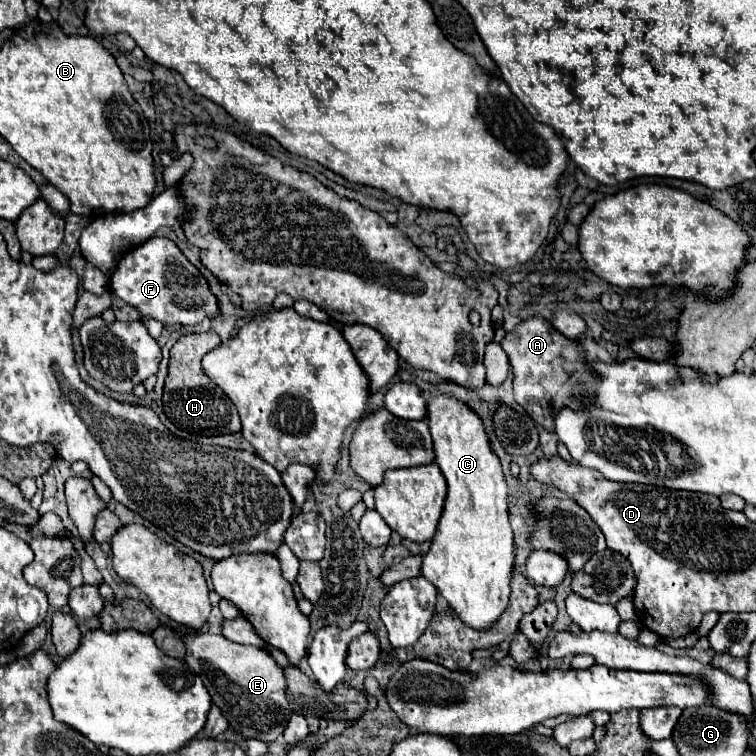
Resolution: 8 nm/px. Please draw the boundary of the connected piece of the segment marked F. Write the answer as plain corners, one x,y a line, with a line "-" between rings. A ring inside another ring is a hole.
150,238
144,244
128,250
110,278
110,294
136,308
144,318
154,318
164,326
194,326
204,318
220,316
218,298
210,292
200,270
180,252
170,238

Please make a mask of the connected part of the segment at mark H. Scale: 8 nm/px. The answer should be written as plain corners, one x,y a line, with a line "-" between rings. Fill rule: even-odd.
216,332
206,334
188,334
182,336
170,350
170,364
168,364
168,378
164,386
164,414
168,420
192,434
202,436
218,436
218,434
230,434
240,432
240,418
234,408
234,404
228,400
224,392
214,392
214,384
208,380
208,376
202,372
202,358
206,352
218,348
220,336

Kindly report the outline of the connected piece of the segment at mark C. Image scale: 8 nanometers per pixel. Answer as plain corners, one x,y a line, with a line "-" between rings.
430,400
428,426
434,440
436,464
440,466
448,482
448,496
438,524
438,532
432,540
430,550
424,556
422,576
438,588
438,592
448,600
452,612
456,612
456,616
466,626
476,630
488,630
508,608
510,580
514,568
514,534
508,520
508,488
502,464
496,452
492,450
482,418
468,404
460,400

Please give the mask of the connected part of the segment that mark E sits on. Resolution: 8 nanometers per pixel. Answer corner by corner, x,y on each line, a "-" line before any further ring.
210,632
182,634
182,642
186,646
184,662
202,678
212,702
222,710
236,732
262,742
274,742
284,732
284,724
290,716
286,680
282,668
266,650
256,646
240,646
236,642
228,642
222,634

